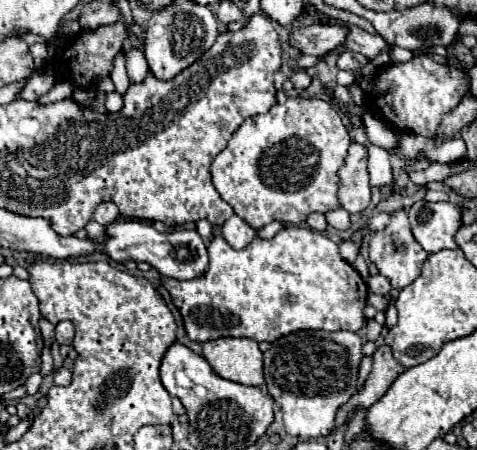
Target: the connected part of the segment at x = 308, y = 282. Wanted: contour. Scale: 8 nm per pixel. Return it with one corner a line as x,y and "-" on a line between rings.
288,226
270,240
256,238
244,250
234,250
222,236
216,236
208,246
208,254
210,268
204,276
188,282
164,278
164,286
172,294
172,300
184,318
190,340
206,342
220,336
246,336
256,342
274,342
280,336
298,330
358,332
366,324
362,312
368,296
366,284
362,276
338,254
338,246
320,232

